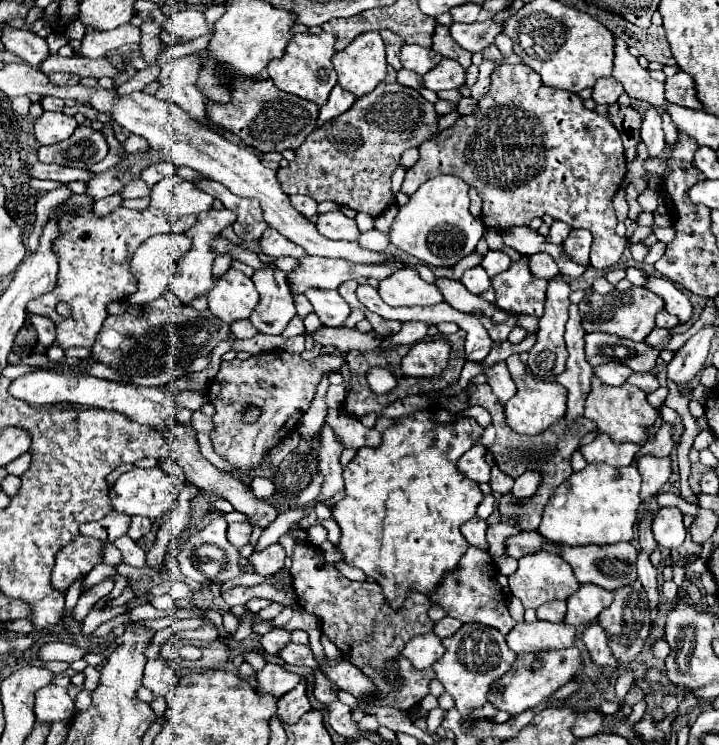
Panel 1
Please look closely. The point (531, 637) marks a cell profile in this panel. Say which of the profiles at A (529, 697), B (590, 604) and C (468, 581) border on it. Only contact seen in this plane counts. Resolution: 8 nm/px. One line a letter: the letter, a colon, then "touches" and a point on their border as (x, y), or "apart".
A: touches (544, 650)
B: touches (570, 625)
C: touches (510, 630)

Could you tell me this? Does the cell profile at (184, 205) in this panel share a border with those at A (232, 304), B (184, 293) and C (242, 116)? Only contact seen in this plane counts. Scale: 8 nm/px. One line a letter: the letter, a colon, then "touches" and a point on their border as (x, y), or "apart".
A: apart
B: touches (204, 211)
C: apart

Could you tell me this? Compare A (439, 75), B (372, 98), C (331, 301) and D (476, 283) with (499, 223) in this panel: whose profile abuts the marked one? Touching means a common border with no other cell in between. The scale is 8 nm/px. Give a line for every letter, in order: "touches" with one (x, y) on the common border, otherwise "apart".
A: apart
B: touches (425, 140)
C: apart
D: apart

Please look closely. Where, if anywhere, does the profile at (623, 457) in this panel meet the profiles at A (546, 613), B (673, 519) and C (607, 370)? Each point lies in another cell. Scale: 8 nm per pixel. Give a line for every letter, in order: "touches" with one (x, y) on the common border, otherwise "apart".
A: apart
B: apart
C: apart

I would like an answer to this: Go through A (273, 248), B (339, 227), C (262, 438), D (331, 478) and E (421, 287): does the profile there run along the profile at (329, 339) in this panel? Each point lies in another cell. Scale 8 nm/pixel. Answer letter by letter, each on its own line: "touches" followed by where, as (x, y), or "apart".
A: apart
B: apart
C: touches (335, 348)
D: apart
E: apart

